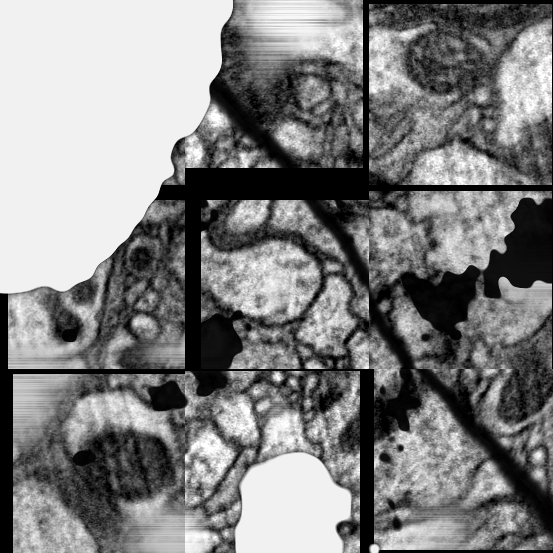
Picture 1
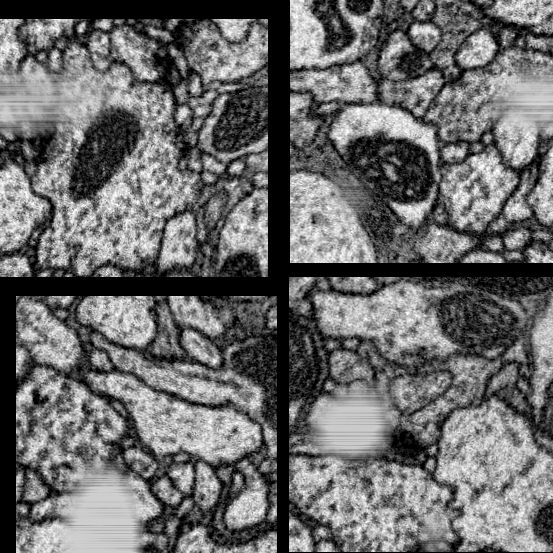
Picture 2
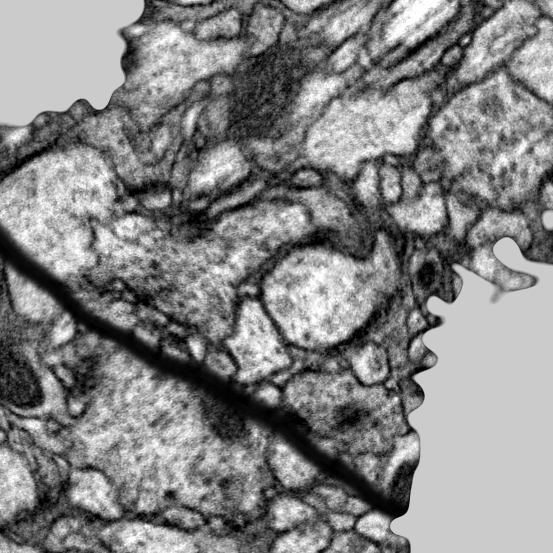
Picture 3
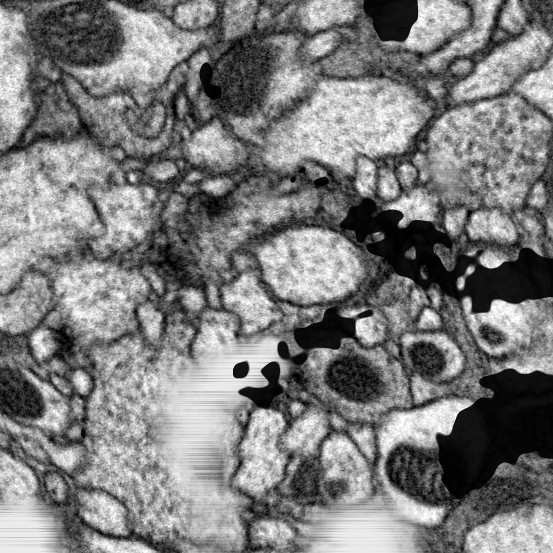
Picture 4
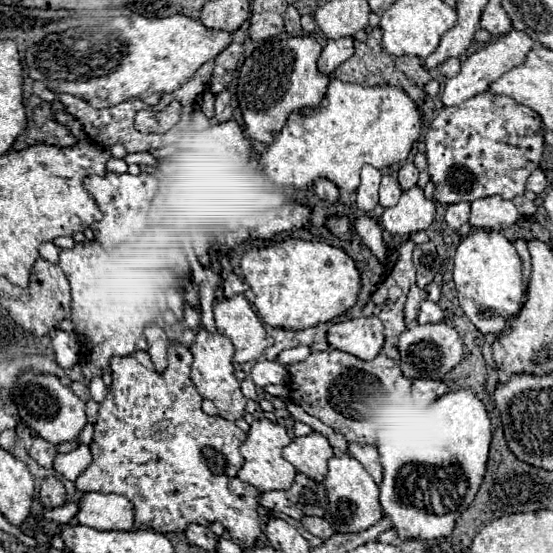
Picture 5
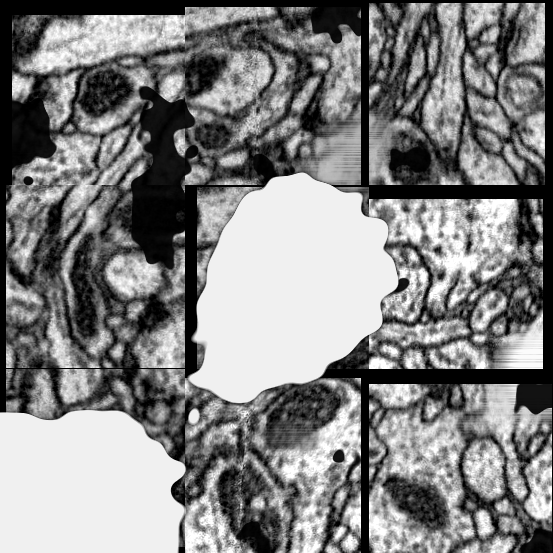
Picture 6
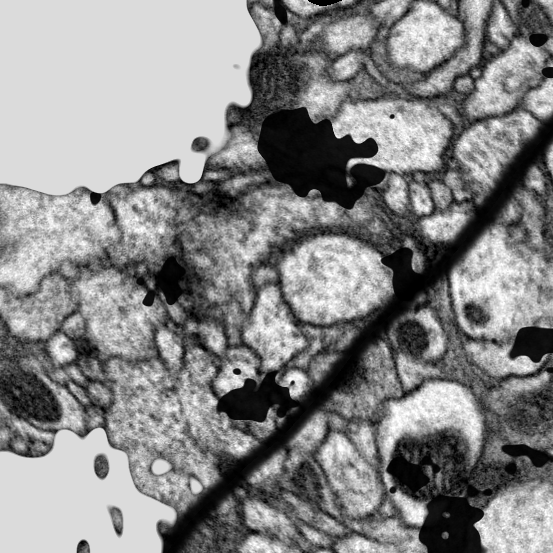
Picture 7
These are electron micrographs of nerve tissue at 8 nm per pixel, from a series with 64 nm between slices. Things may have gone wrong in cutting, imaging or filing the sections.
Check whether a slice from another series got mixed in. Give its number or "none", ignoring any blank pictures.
6

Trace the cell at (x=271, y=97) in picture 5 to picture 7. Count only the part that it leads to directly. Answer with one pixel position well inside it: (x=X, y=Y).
(x=283, y=98)

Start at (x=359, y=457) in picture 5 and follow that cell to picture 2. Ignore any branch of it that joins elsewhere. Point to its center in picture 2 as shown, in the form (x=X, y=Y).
(x=455, y=152)

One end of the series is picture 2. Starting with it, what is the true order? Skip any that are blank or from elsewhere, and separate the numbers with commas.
2, 1, 3, 7, 4, 5

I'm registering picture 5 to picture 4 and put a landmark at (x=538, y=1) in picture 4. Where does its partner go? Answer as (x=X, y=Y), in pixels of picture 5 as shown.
(x=519, y=1)

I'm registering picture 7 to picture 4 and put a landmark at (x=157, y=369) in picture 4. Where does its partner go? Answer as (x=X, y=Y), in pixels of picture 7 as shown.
(x=178, y=398)

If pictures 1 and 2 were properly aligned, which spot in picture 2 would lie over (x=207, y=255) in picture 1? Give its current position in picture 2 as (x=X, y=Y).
(x=208, y=550)

